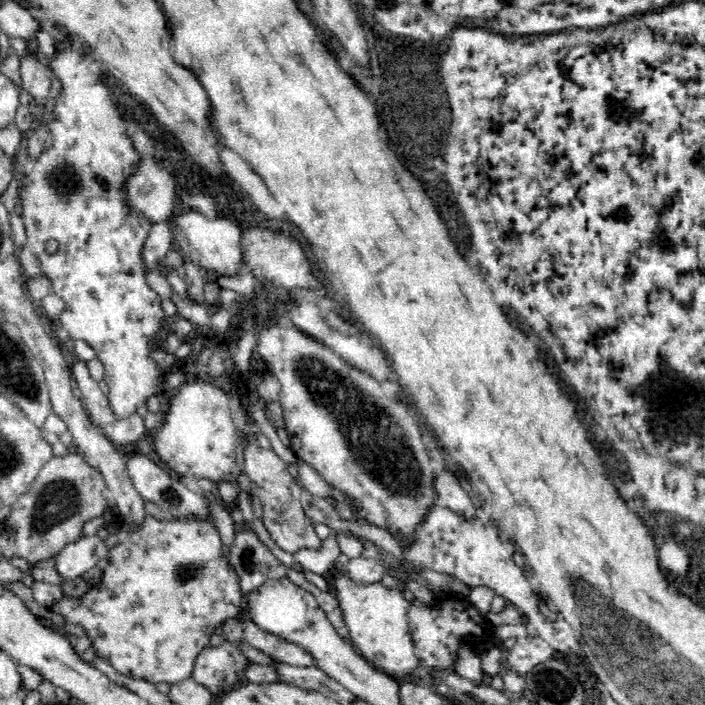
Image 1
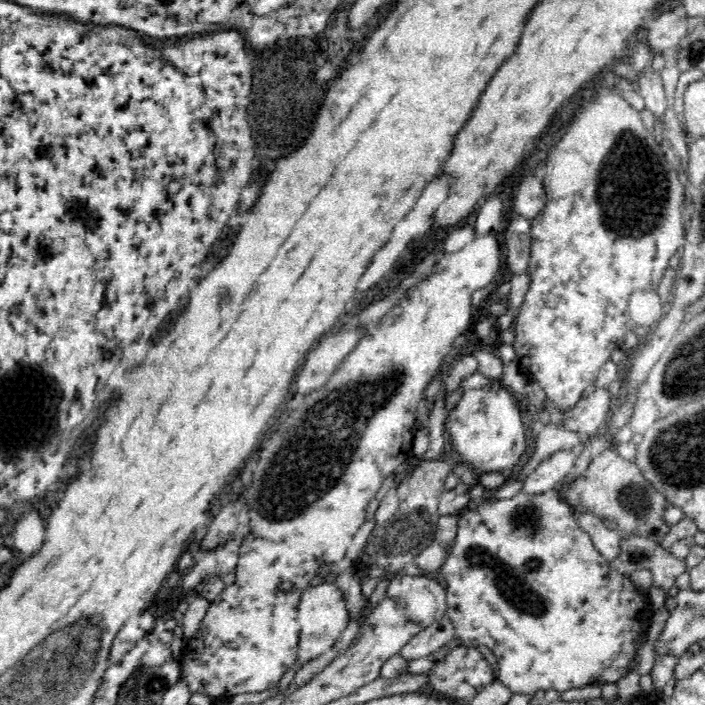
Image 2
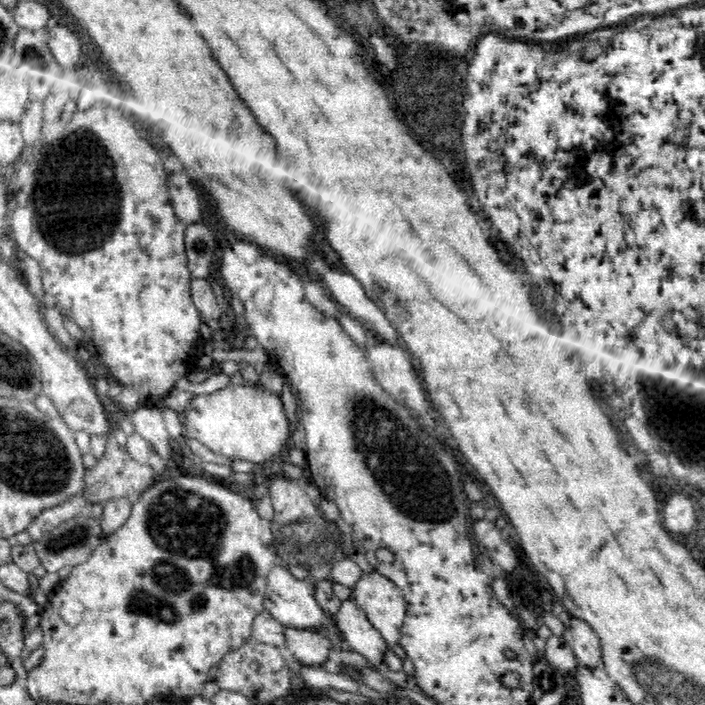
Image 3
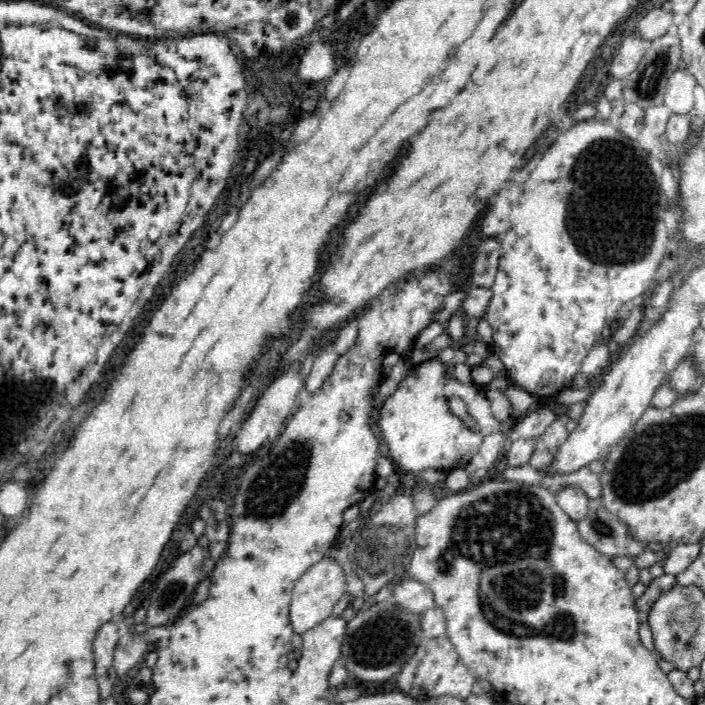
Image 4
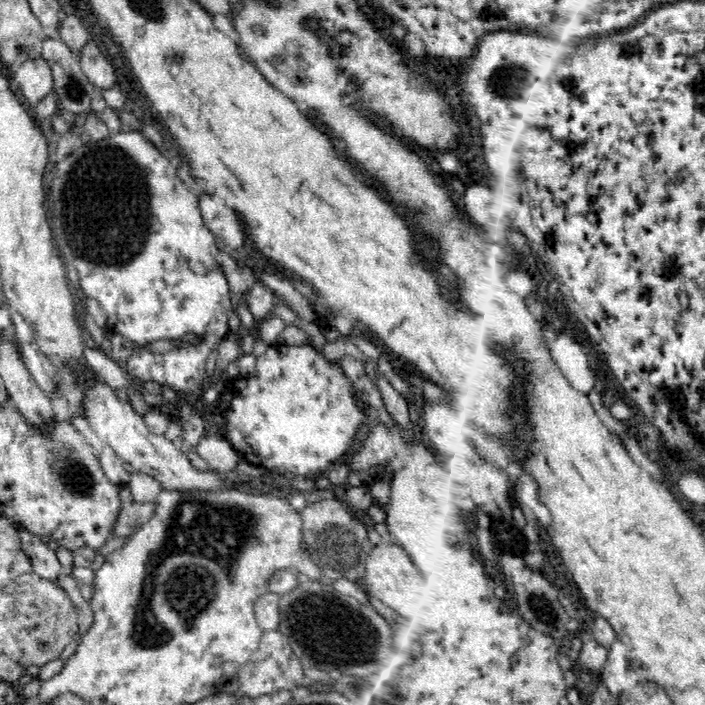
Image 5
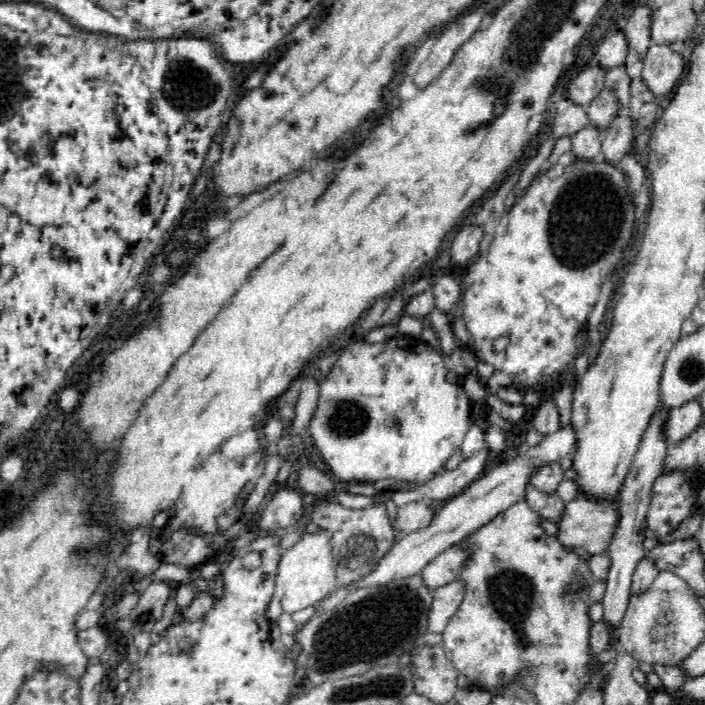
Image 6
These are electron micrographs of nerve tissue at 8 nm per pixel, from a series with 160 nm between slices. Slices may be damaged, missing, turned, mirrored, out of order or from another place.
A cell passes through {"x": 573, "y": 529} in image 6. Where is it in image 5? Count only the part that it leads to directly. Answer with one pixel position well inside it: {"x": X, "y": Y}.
{"x": 52, "y": 485}

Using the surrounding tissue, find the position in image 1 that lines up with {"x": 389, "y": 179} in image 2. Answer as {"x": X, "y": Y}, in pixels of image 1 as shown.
{"x": 315, "y": 179}

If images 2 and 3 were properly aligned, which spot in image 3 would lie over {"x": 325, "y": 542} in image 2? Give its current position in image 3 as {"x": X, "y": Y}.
{"x": 374, "y": 540}

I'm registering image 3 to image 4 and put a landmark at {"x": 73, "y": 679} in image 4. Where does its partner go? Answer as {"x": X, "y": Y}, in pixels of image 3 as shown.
{"x": 626, "y": 677}

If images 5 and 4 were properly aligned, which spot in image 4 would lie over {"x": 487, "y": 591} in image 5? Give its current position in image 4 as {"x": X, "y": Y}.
{"x": 216, "y": 587}

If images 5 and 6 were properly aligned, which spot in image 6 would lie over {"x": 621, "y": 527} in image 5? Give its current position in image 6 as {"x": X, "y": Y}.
{"x": 82, "y": 523}

